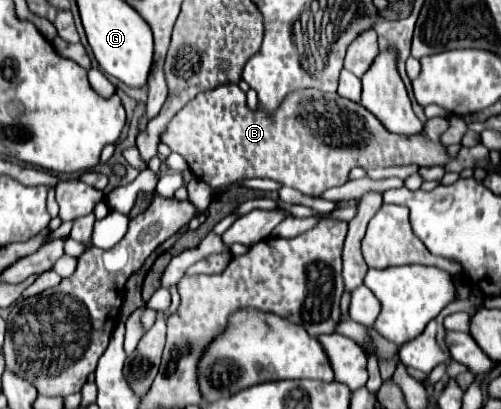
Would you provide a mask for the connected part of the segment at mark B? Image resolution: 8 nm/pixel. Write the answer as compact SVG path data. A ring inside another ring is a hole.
M230 83L212 89L210 93L200 93L178 111L164 131L162 143L180 153L190 171L214 189L240 179L266 177L294 187L304 195L320 197L326 189L344 185L352 167L376 169L414 163L420 167L446 165L450 157L440 143L440 135L448 125L446 117L434 117L428 119L424 129L416 135L390 133L360 103L318 89L288 93L268 117L260 105L252 111L246 103L246 93Z

